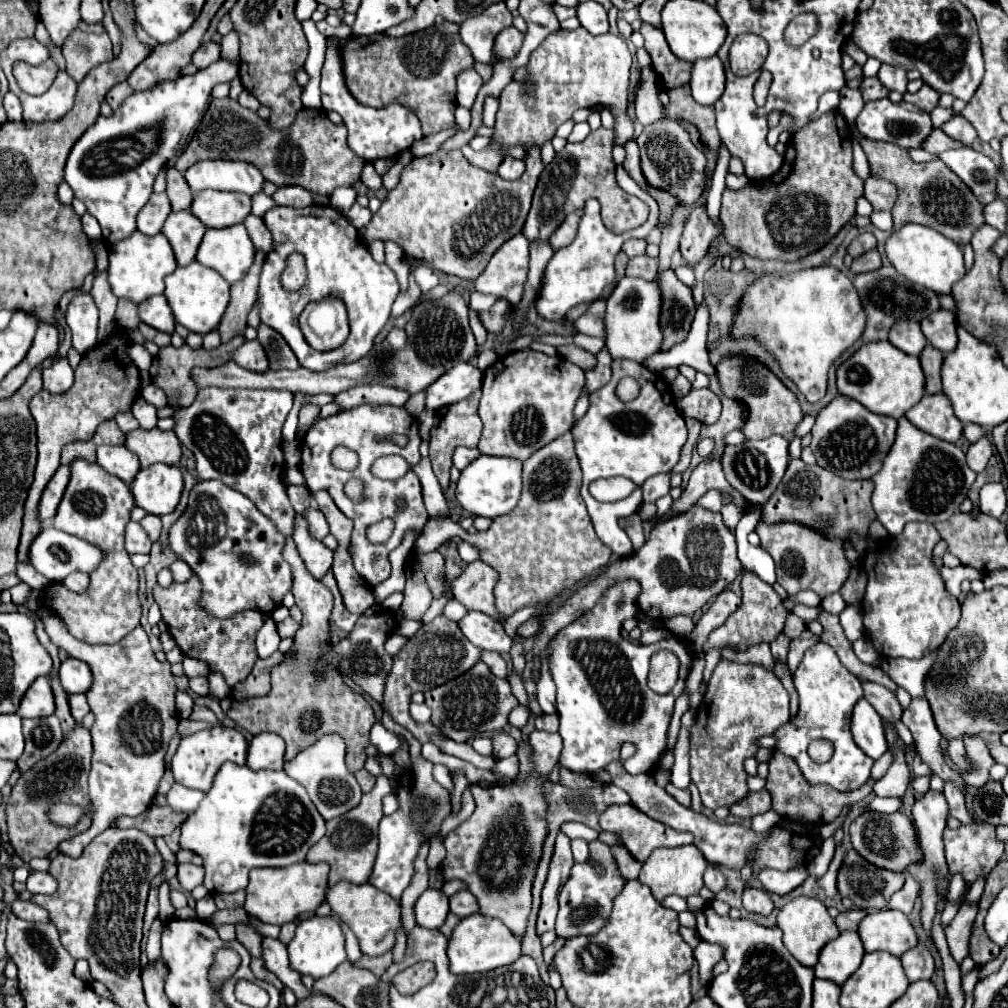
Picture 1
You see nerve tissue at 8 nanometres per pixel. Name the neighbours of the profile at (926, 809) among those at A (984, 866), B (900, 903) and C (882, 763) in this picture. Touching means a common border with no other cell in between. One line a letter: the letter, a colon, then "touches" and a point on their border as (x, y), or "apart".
A: touches (944, 852)
B: touches (916, 880)
C: apart

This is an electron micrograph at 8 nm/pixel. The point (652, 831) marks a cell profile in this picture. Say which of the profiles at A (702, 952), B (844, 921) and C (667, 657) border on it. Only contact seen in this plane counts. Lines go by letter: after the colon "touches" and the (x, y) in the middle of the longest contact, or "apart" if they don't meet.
A: apart
B: apart
C: apart

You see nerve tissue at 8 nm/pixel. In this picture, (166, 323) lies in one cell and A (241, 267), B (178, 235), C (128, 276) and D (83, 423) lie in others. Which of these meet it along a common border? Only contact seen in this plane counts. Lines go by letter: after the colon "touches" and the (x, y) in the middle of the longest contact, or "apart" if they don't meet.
A: apart
B: apart
C: touches (149, 297)
D: touches (138, 313)

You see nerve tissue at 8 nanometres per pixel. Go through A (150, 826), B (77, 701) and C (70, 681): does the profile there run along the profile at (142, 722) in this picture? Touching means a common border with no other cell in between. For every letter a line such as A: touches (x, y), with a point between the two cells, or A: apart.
A: touches (134, 815)
B: touches (87, 702)
C: touches (89, 667)

